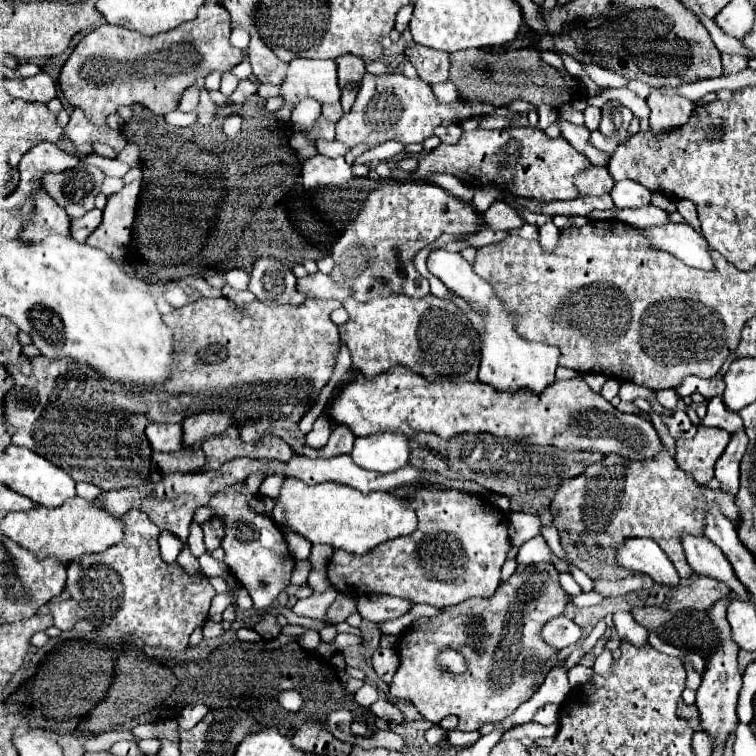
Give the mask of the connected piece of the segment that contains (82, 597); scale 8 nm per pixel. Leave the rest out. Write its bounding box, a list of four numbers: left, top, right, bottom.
[66,511,216,659]

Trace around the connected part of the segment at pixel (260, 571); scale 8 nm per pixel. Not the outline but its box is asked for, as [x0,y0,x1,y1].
[210,483,294,611]

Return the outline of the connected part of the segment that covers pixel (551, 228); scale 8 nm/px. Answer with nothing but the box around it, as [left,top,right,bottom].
[540,221,560,251]

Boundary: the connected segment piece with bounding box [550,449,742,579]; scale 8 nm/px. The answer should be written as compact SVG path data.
M662 449L662 453L656 459L650 461L624 461L620 455L606 455L604 459L592 463L586 467L586 471L574 479L566 479L562 481L562 485L556 489L552 503L550 503L550 511L554 517L554 525L560 533L560 537L564 533L570 535L570 541L578 547L586 547L590 549L588 555L592 555L600 565L608 565L608 567L620 567L616 561L616 551L618 547L632 537L648 537L654 539L662 551L670 557L670 561L674 563L676 571L680 577L690 577L694 571L690 569L684 551L682 551L682 537L684 535L696 535L696 537L704 537L704 527L706 527L706 513L710 511L710 507L718 507L718 511L722 511L732 523L734 527L738 527L740 523L740 509L734 503L734 495L730 493L718 493L714 489L708 487L700 487L688 473L684 473L676 461L668 455L666 449Z

